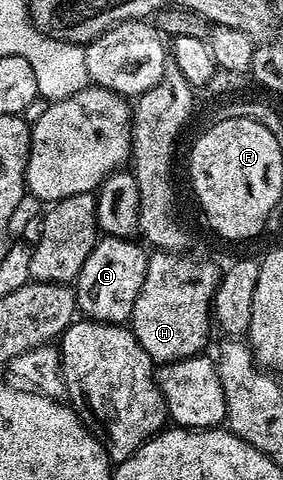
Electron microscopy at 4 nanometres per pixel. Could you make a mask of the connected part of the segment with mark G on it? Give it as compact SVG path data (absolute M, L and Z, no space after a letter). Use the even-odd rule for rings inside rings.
M107 236L96 241L76 278L76 305L89 320L120 325L133 318L148 260L147 250L142 250L138 243L134 239Z

